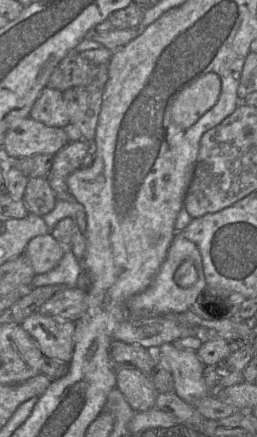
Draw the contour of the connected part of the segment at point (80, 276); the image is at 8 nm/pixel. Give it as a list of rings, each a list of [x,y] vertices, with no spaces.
[[[66,250],[57,267],[47,273],[35,275],[31,283],[33,288],[62,285],[66,288],[77,287],[86,292],[90,284],[88,272],[83,269],[81,261],[69,250]]]

